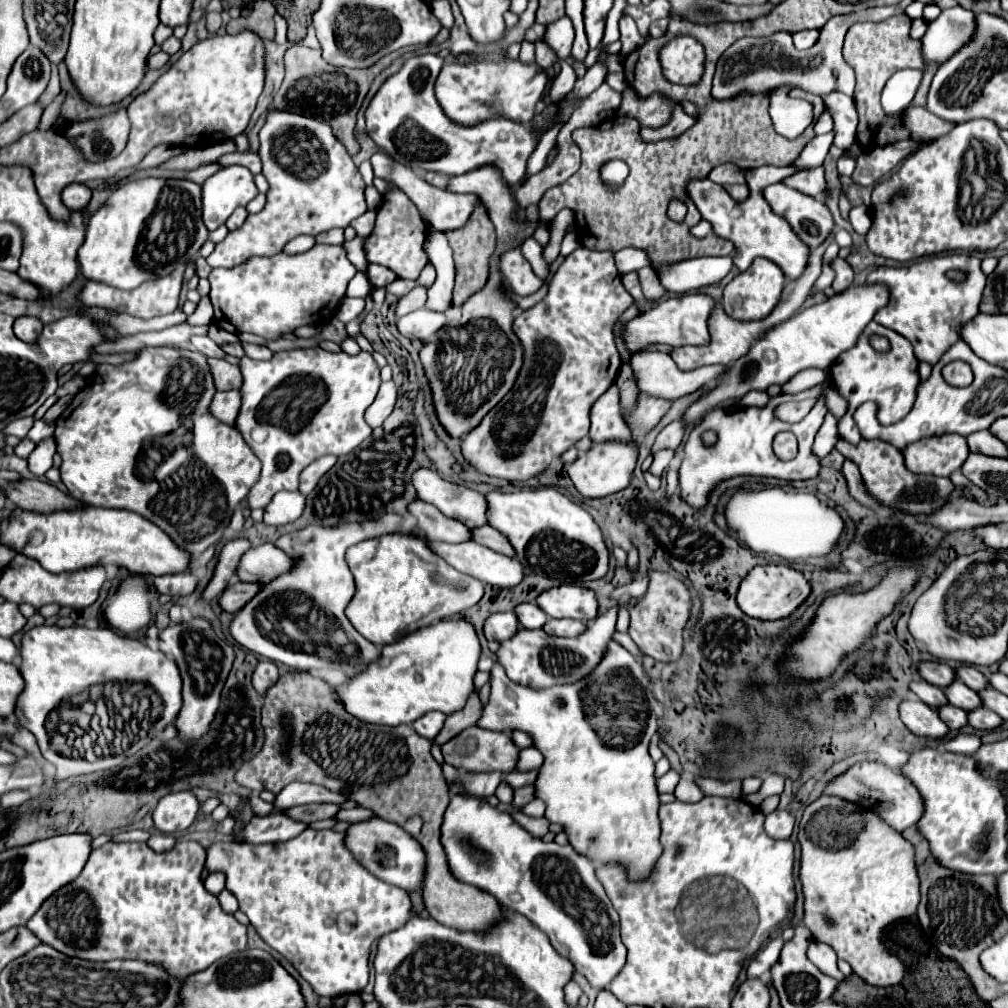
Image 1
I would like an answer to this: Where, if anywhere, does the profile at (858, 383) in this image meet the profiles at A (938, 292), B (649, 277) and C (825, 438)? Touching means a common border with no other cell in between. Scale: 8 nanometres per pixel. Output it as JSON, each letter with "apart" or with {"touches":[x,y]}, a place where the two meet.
{"A":{"touches":[901,336]},"B":"apart","C":{"touches":[837,430]}}

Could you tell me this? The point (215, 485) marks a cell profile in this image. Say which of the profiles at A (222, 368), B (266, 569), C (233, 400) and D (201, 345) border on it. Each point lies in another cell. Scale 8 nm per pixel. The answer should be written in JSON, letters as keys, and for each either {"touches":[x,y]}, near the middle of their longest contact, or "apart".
{"A":{"touches":[212,375]},"B":"apart","C":{"touches":[216,416]},"D":{"touches":[198,351]}}

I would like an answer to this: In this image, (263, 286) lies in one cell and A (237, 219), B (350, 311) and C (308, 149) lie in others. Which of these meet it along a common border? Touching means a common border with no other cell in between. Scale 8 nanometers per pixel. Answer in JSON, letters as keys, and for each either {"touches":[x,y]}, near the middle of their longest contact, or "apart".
{"A":"apart","B":{"touches":[338,306]},"C":{"touches":[248,260]}}

